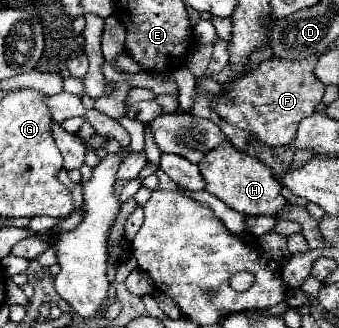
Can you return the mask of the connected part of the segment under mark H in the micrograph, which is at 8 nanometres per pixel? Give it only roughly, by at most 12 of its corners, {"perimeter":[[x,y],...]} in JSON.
{"perimeter":[[230,143],[198,163],[206,191],[250,217],[288,207],[268,165]]}

